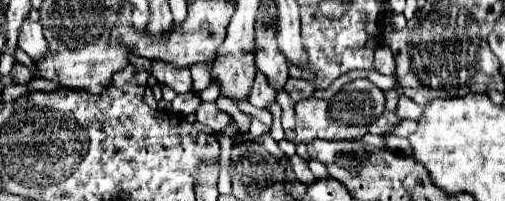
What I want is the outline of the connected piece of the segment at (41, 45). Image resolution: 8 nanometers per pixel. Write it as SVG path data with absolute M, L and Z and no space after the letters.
M25 19L21 29L19 29L19 41L17 41L19 49L23 49L31 59L35 57L43 57L43 53L47 53L47 41L43 37L41 25Z

